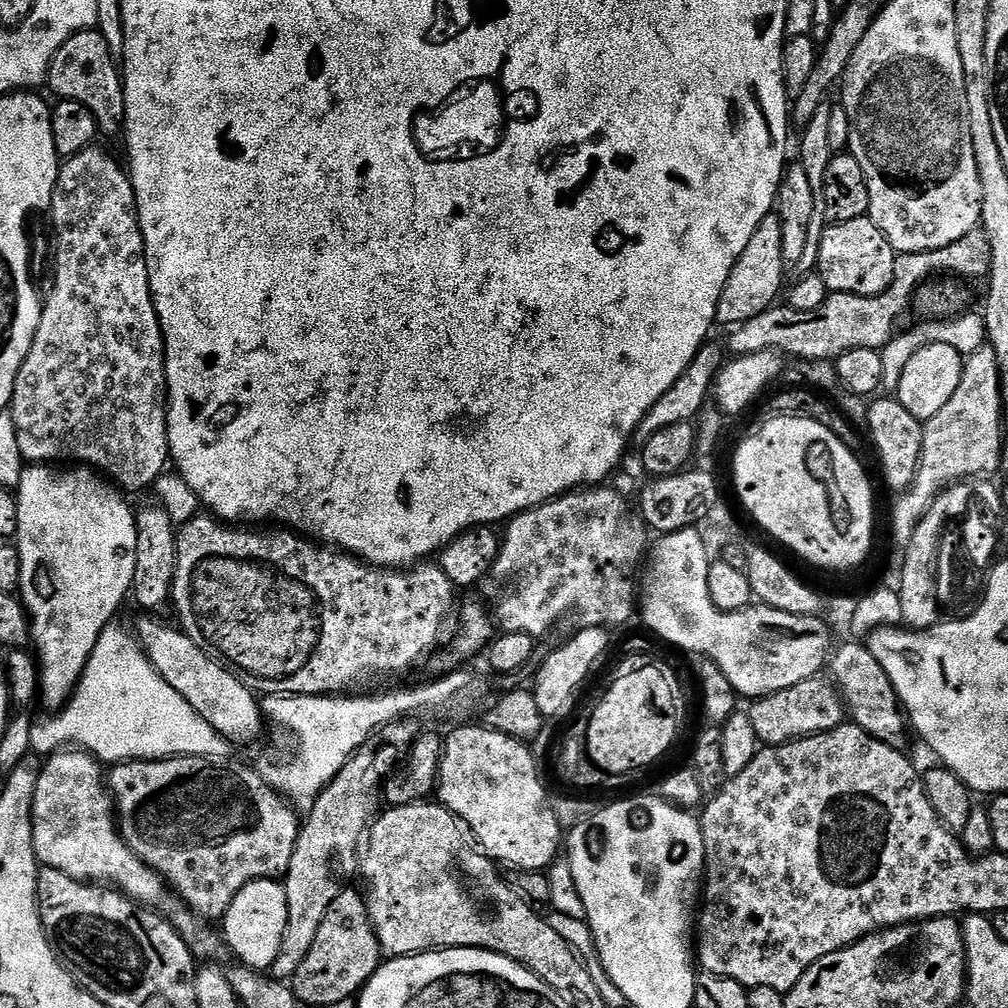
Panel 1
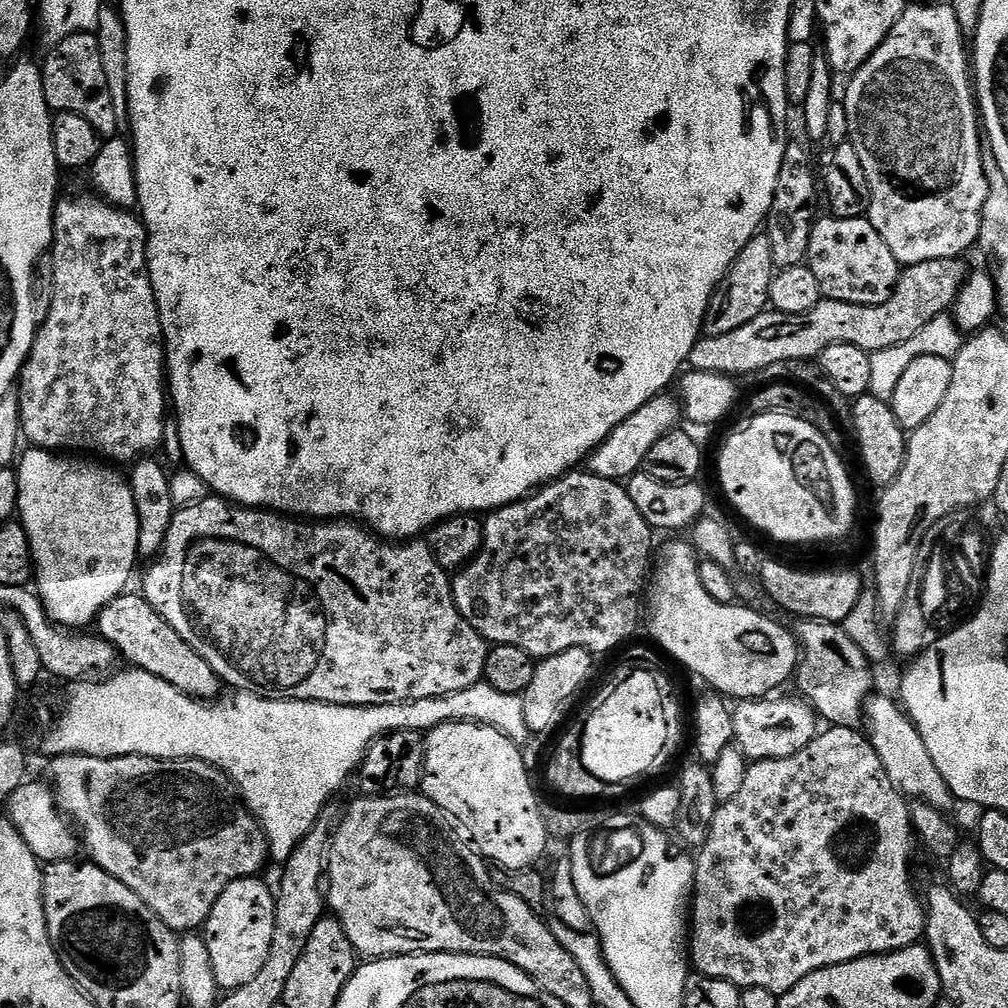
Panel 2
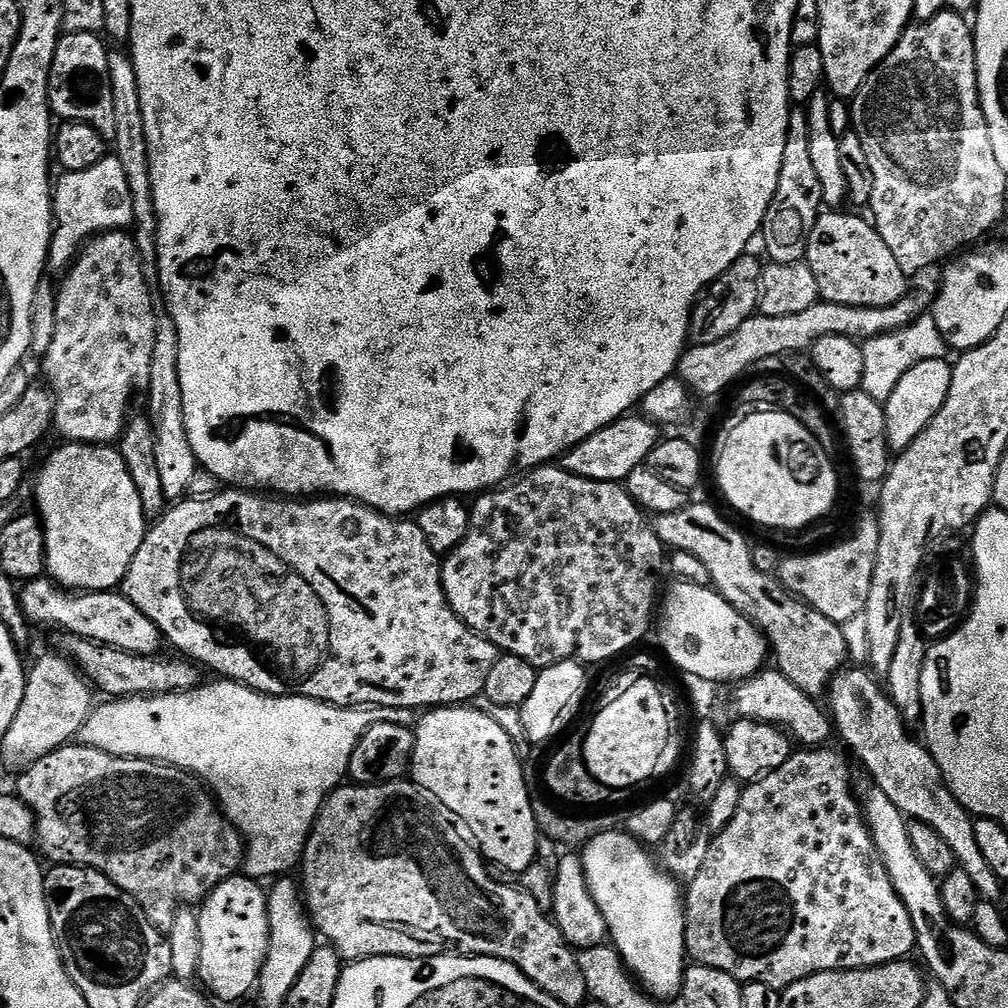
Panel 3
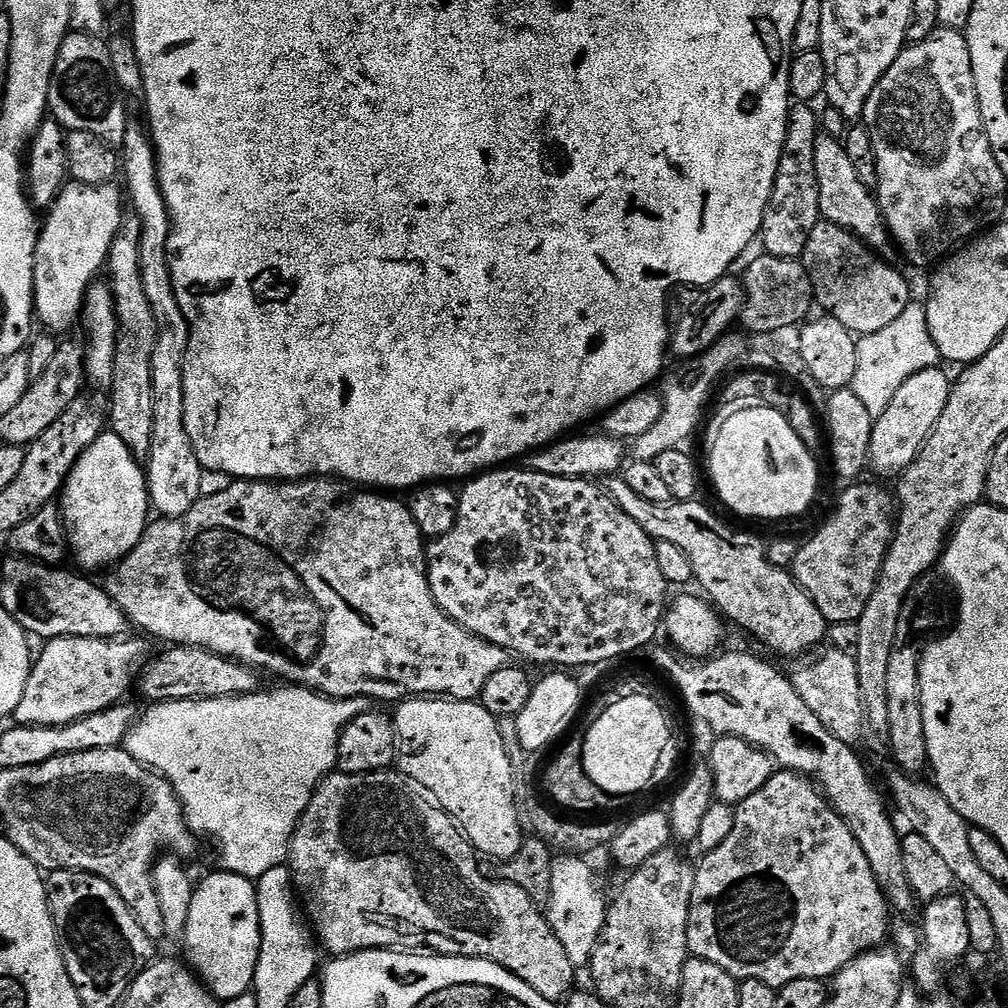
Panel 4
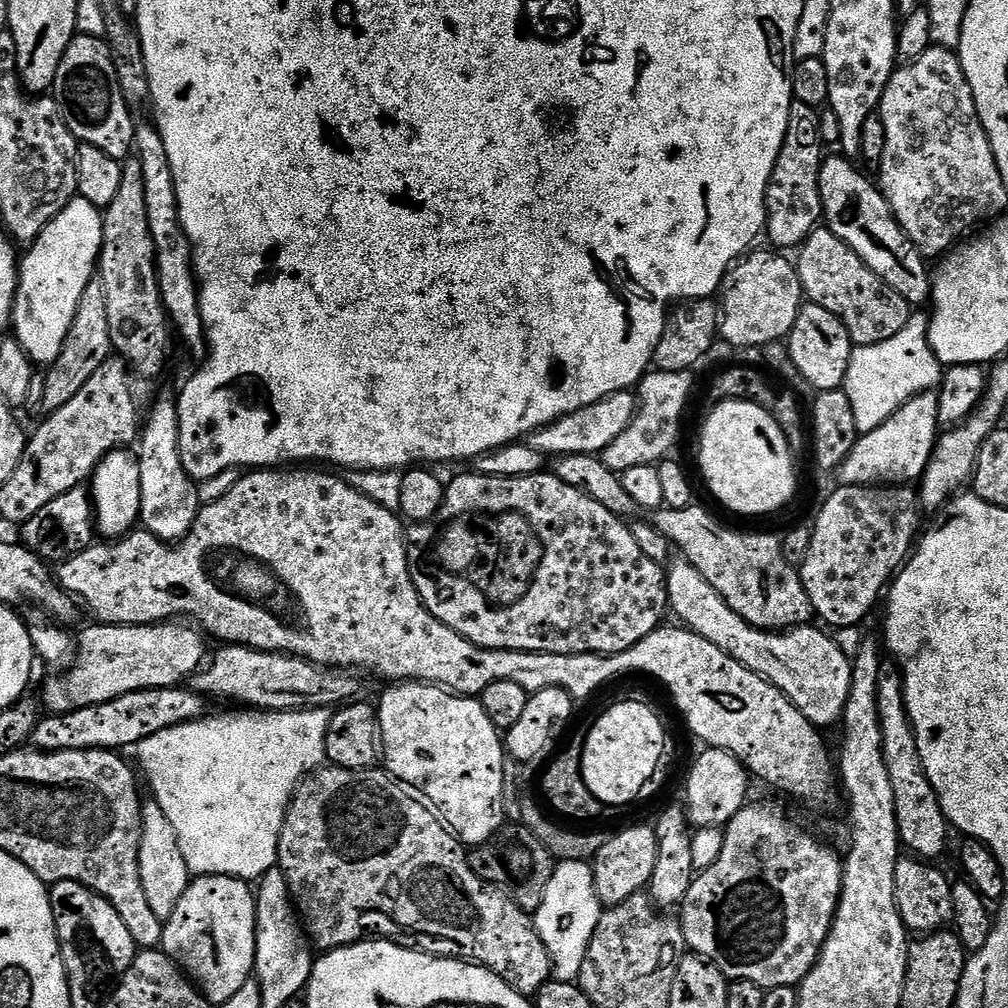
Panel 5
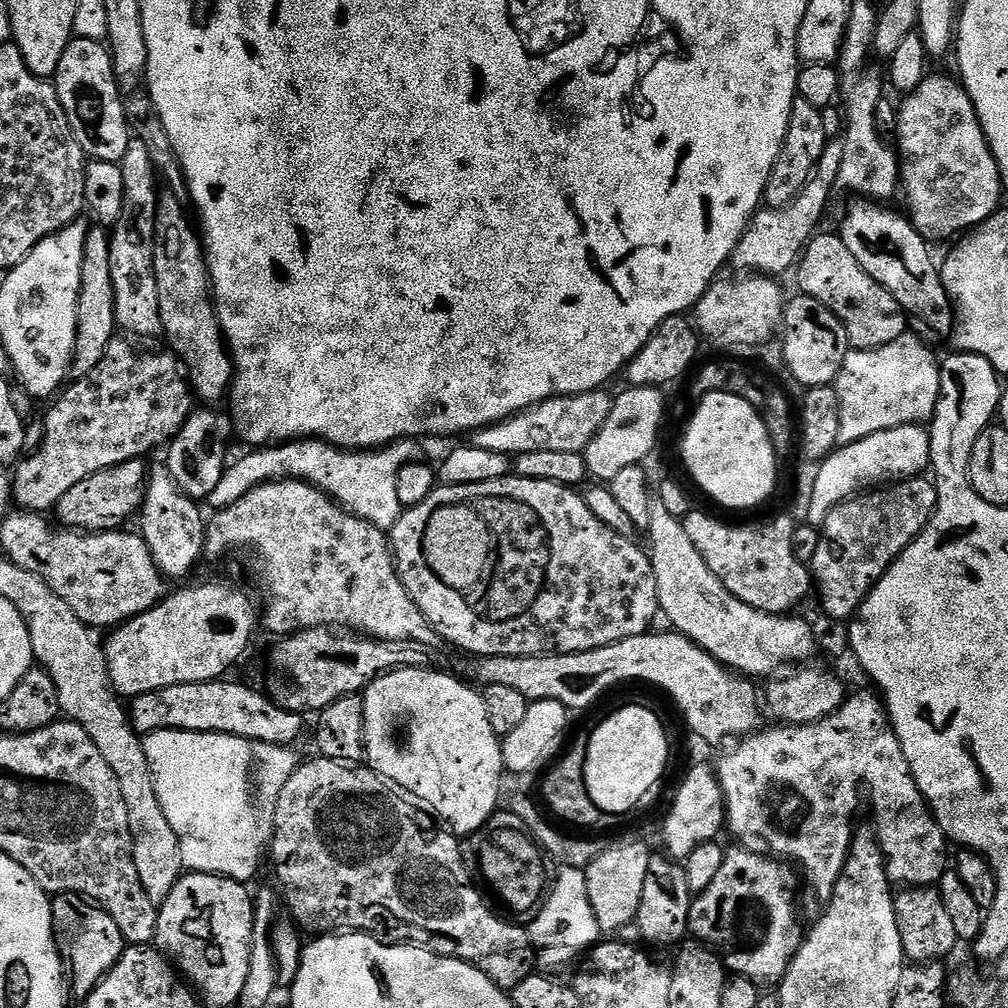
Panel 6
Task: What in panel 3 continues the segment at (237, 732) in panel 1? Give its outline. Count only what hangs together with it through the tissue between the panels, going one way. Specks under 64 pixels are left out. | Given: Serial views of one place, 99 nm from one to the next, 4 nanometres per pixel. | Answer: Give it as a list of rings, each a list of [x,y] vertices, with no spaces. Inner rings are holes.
[[[51,578],[27,581],[19,589],[20,605],[26,618],[33,625],[44,628],[60,628],[61,633],[69,632],[82,638],[90,638],[99,644],[114,646],[130,654],[155,656],[161,651],[162,637],[158,626],[124,597],[123,591],[82,592],[65,590]]]

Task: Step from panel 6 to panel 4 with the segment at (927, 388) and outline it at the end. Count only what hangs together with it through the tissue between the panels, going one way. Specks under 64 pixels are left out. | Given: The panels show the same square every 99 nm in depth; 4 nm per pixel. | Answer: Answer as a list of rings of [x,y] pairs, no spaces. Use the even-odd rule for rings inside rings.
[[[913,302],[902,310],[902,315],[895,322],[890,322],[878,334],[866,334],[856,341],[858,366],[854,370],[854,378],[850,385],[854,394],[866,406],[873,418],[881,416],[886,406],[890,406],[894,393],[910,378],[910,374],[918,374],[918,370],[937,367],[942,357],[934,338],[930,334],[928,309],[923,303]]]

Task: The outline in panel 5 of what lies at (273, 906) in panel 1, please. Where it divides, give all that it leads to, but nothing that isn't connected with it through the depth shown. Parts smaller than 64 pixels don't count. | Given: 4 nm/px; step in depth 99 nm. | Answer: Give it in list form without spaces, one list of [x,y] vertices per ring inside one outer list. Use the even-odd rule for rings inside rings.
[[[196,876],[189,883],[186,894],[182,894],[182,898],[179,900],[174,914],[170,914],[170,918],[164,921],[164,933],[162,934],[160,948],[175,964],[180,965],[184,969],[185,973],[191,977],[196,987],[203,992],[204,997],[210,1003],[214,1006],[223,1006],[226,998],[231,998],[240,987],[246,986],[246,982],[253,979],[254,976],[256,966],[256,897],[253,885],[247,880],[236,880],[232,876]]]

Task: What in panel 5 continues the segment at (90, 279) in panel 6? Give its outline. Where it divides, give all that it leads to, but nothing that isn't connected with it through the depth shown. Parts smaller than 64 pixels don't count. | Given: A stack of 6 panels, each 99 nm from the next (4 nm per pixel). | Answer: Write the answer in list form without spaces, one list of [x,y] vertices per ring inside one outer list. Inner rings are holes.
[[[93,278],[82,290],[82,298],[78,298],[78,310],[74,314],[74,322],[70,322],[70,330],[66,334],[66,342],[62,346],[62,354],[54,363],[46,368],[45,397],[42,398],[41,409],[45,413],[57,412],[86,386],[90,374],[98,371],[98,366],[113,355],[114,349],[110,342],[110,322],[106,315],[106,290],[99,278]]]

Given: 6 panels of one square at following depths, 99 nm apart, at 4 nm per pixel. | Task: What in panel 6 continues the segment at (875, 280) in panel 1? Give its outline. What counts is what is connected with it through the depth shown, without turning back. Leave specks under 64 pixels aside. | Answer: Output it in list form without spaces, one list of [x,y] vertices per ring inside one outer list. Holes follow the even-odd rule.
[[[813,235],[798,261],[795,272],[797,278],[800,279],[799,291],[805,296],[822,302],[822,306],[826,306],[839,318],[848,335],[849,345],[853,349],[874,350],[881,348],[894,342],[894,338],[904,335],[909,327],[910,321],[904,315],[902,306],[898,306],[894,294],[890,294],[890,290],[886,290],[878,282],[874,282],[874,278],[870,278],[870,274],[866,274],[866,270],[862,270],[862,266],[858,266],[858,258],[854,258],[854,254],[850,254],[850,250],[846,250],[846,242],[842,242],[839,235]]]

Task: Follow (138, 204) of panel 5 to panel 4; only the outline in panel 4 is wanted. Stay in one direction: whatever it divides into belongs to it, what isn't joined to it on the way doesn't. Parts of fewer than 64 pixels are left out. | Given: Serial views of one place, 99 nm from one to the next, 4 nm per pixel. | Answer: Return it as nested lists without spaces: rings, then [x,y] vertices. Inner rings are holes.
[[[135,214],[125,215],[118,234],[114,234],[106,261],[106,274],[108,272],[118,322],[114,370],[110,381],[112,410],[108,410],[106,416],[110,431],[126,442],[126,450],[130,450],[135,460],[144,462],[150,454],[150,442],[154,438],[154,389],[150,382],[150,358],[156,345],[156,323],[150,301],[146,298],[146,289],[142,286],[141,242],[142,226],[138,218]]]

